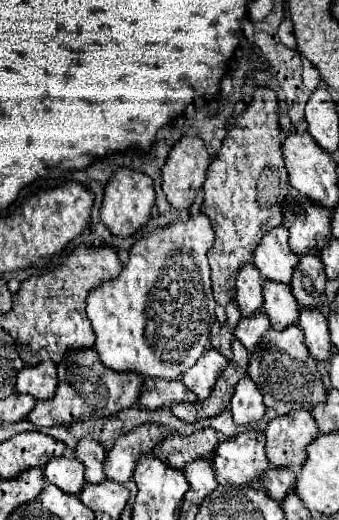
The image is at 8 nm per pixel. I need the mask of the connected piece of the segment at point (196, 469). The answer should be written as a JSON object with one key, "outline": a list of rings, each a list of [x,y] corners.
{"outline":[[[193,460],[185,466],[183,470],[185,478],[189,480],[189,492],[185,494],[185,500],[193,502],[193,504],[201,504],[203,498],[207,498],[215,488],[217,488],[217,480],[215,480],[215,472],[211,466],[211,460]]]}

